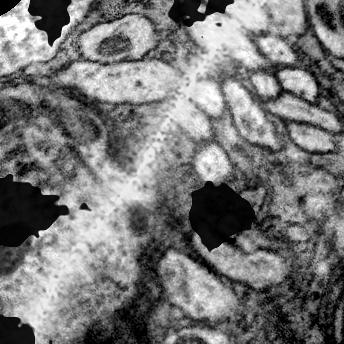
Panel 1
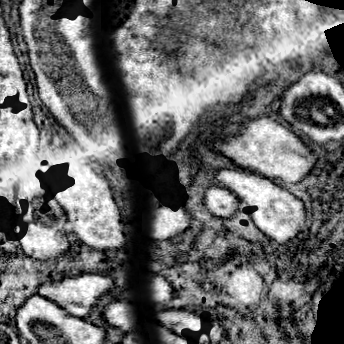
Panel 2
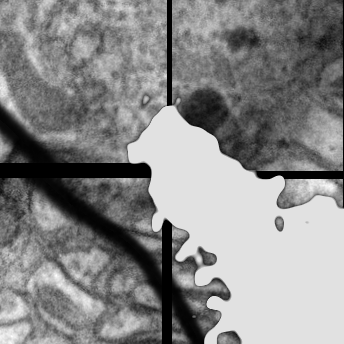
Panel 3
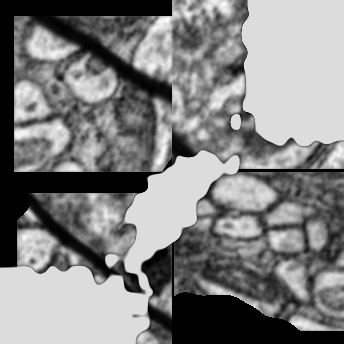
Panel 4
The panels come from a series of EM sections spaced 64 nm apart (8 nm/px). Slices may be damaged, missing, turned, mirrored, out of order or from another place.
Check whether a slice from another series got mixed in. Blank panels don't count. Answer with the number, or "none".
none

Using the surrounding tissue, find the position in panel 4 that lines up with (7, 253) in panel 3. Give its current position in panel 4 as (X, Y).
(114, 130)

